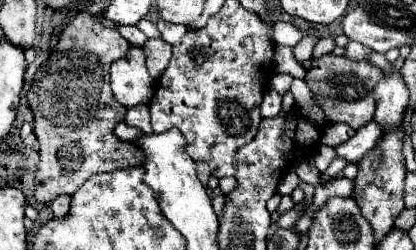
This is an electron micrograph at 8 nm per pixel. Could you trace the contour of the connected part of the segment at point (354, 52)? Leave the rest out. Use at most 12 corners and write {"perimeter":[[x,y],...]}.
{"perimeter":[[358,41],[346,45],[346,57],[352,61],[368,61],[372,49],[358,45]]}

